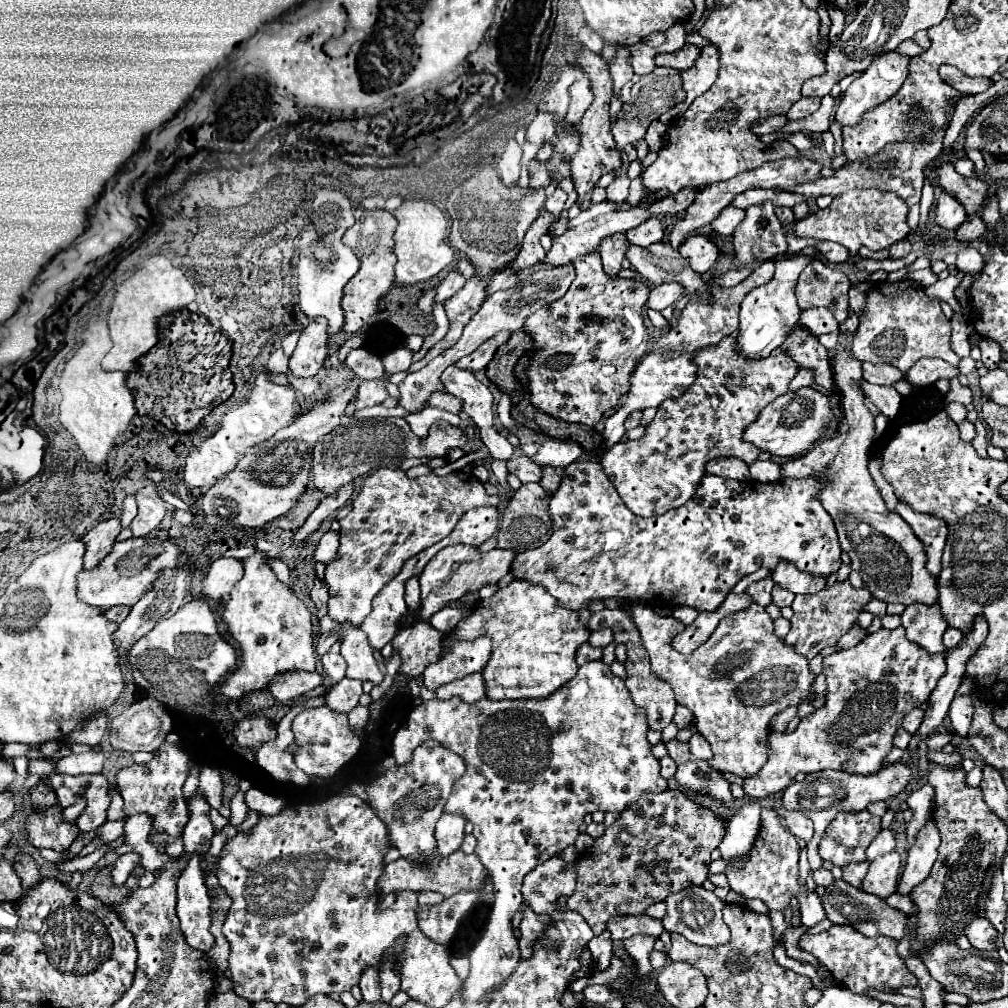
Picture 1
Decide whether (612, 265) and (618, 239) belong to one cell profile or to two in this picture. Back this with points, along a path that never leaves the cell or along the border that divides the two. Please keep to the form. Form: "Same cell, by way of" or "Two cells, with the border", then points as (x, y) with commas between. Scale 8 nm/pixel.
Same cell, by way of (618, 253)

